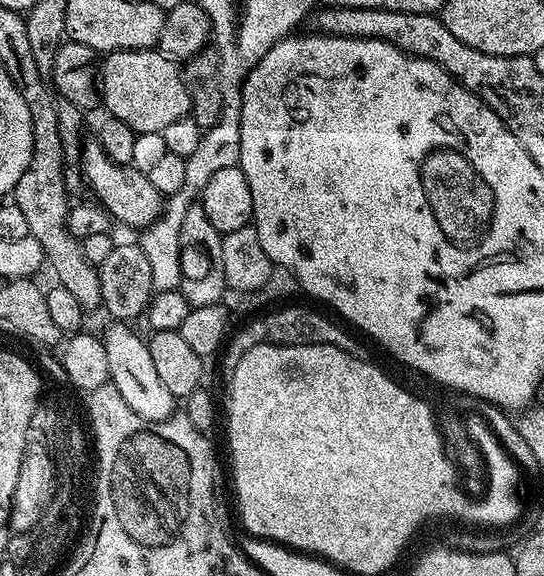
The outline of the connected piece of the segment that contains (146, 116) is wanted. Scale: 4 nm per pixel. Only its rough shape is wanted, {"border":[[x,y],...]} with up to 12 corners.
{"border":[[118,50],[97,70],[101,106],[136,134],[188,117],[176,59]]}

